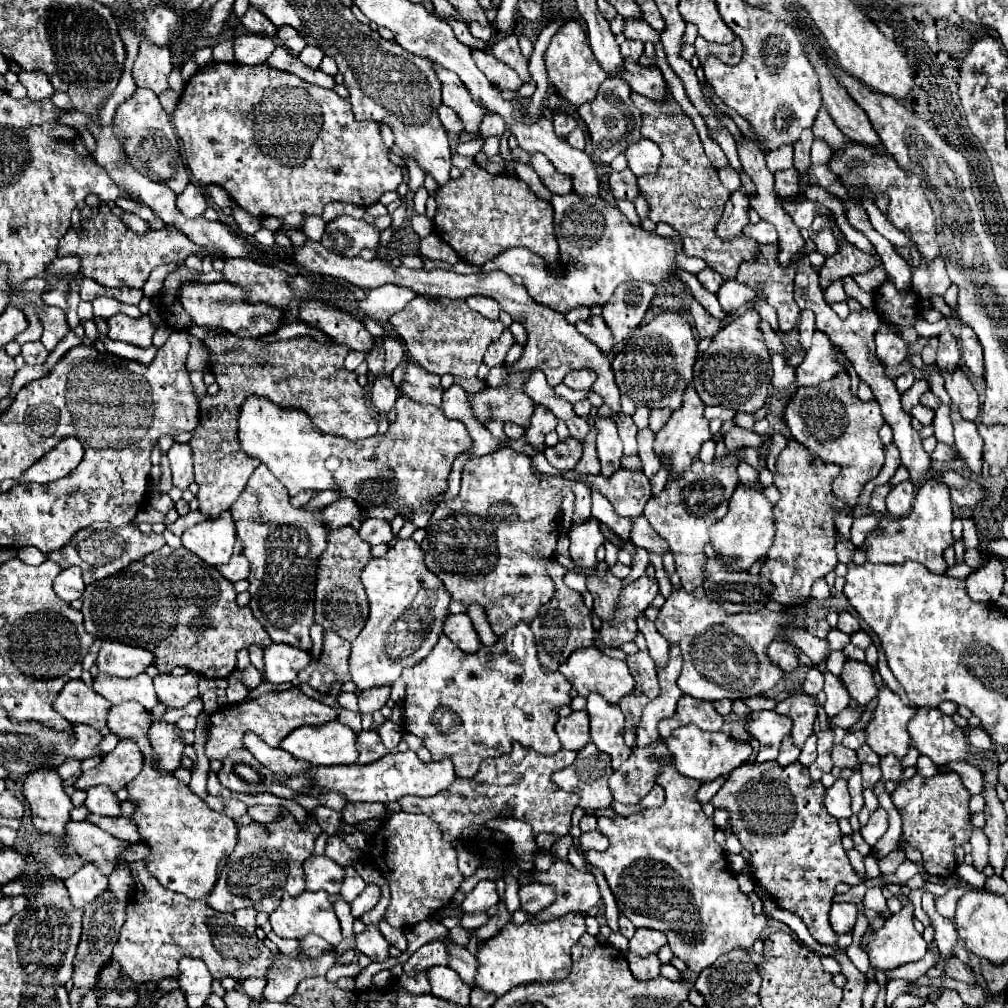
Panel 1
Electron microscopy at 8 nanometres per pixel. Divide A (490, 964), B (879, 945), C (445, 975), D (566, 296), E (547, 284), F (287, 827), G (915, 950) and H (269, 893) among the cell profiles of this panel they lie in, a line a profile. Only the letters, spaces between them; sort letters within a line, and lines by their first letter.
A
B G
C
D E
F H

